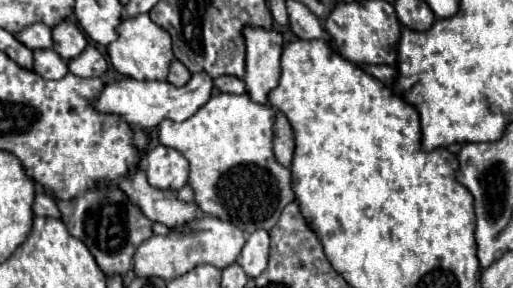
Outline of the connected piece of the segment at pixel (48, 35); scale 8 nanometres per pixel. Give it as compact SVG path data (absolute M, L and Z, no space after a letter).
M32 24L24 32L16 34L16 38L22 44L26 44L28 48L32 48L32 50L46 50L46 48L52 48L54 46L52 28L46 26L46 24Z

